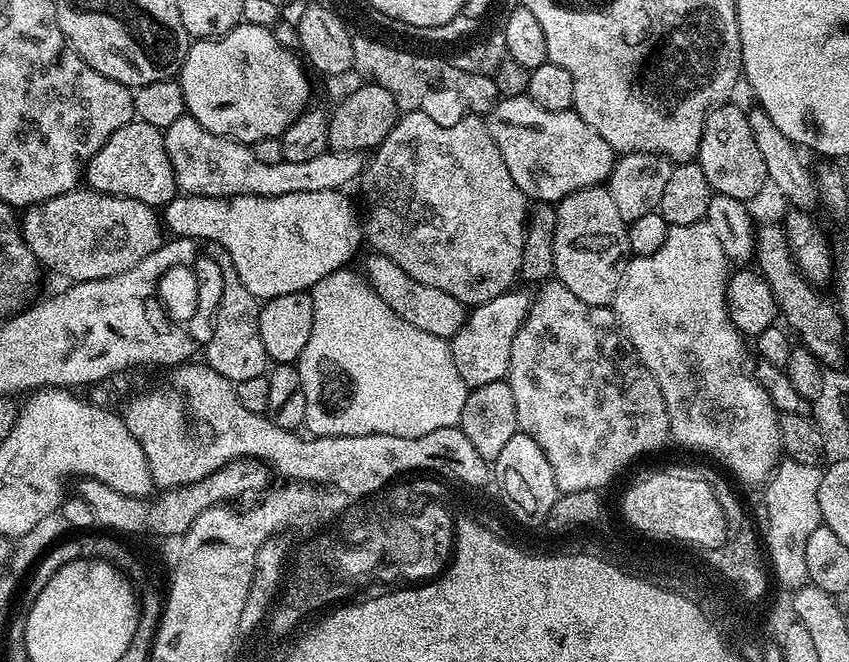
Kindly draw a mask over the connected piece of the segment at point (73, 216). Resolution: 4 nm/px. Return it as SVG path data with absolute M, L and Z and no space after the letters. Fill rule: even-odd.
M91 190L58 194L58 198L23 209L20 230L41 265L65 276L68 282L122 274L138 266L166 239L161 213L153 205Z

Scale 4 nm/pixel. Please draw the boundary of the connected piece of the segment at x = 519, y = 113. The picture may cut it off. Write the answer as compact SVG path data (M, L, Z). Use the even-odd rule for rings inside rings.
M527 94L497 99L495 108L487 113L486 123L489 134L506 162L506 170L510 170L510 178L518 182L518 190L522 190L532 202L559 202L571 192L603 185L618 159L618 153L610 146L610 142L606 142L598 130L590 130L590 126L582 122L575 110L542 110L542 106L538 106L538 102L531 100Z

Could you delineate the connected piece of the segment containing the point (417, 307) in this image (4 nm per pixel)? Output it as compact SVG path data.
M368 254L362 272L378 298L382 298L382 302L386 302L386 306L390 306L390 310L394 310L398 318L410 322L410 326L418 326L418 330L426 330L426 334L434 334L446 341L451 341L458 334L458 330L462 330L466 315L465 304L458 302L458 298L445 294L443 290L434 290L434 286L426 286L410 278L410 274L406 274L402 266L390 262L390 258Z

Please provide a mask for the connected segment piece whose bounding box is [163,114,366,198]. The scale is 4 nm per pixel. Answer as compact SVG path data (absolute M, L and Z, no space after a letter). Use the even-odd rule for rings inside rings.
M185 114L177 118L170 127L163 129L166 154L170 158L170 166L174 170L176 187L181 193L189 196L205 196L206 198L222 198L223 196L281 196L282 194L302 194L314 190L344 190L348 183L359 181L364 170L365 157L358 152L326 151L318 154L318 158L309 158L307 162L278 162L278 166L270 166L261 162L252 153L249 145L241 140L231 140L228 136L219 136L206 126L199 124L192 116Z

